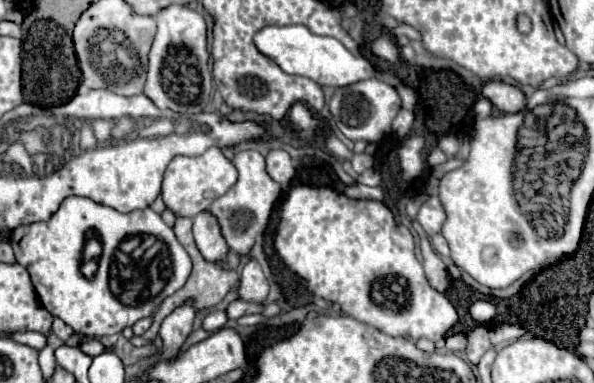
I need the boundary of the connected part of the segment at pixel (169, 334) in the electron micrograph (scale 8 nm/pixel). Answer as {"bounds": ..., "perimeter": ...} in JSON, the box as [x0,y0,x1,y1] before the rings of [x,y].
{"bounds":[160,299,196,359],"perimeter":[[[186,299],[184,305],[176,307],[160,327],[160,337],[164,341],[162,345],[162,359],[174,359],[174,355],[180,353],[182,343],[192,331],[192,323],[196,317],[196,307],[192,299]]]}

